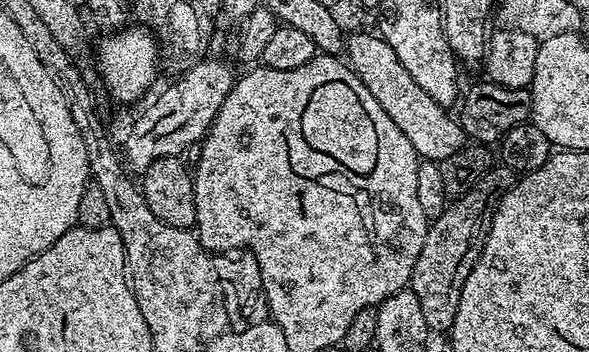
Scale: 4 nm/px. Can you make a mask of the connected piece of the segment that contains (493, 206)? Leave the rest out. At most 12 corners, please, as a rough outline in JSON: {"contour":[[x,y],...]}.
{"contour":[[493,165],[431,219],[410,283],[429,331],[462,284],[517,175]]}

